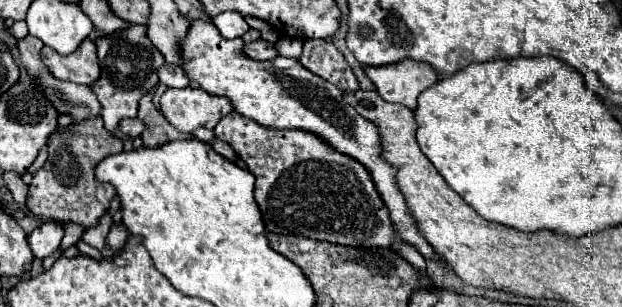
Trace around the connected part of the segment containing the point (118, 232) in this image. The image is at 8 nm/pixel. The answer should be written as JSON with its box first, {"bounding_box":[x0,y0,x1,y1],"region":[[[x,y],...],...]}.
{"bounding_box":[106,224,128,252],"region":[[[114,224],[112,230],[110,230],[110,234],[108,234],[108,238],[106,238],[106,244],[110,246],[112,252],[116,252],[116,250],[124,248],[126,238],[128,238],[128,236],[126,236],[126,228],[124,228],[122,224]]]}

